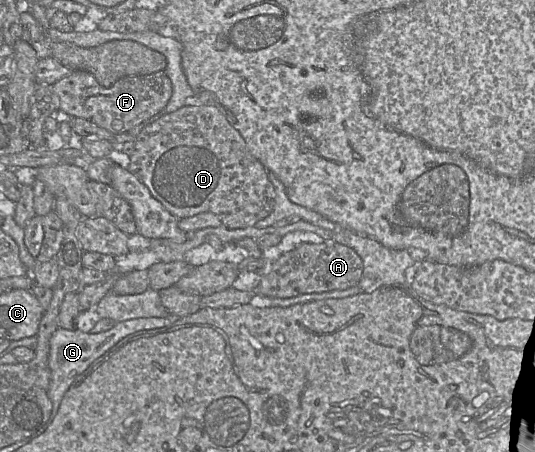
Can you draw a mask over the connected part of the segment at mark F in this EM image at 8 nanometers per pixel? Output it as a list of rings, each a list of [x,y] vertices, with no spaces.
[[[72,71],[52,85],[59,99],[59,110],[71,117],[84,118],[113,135],[133,127],[159,113],[172,96],[172,83],[164,71],[145,76],[126,76],[111,87],[101,86],[87,71]]]

